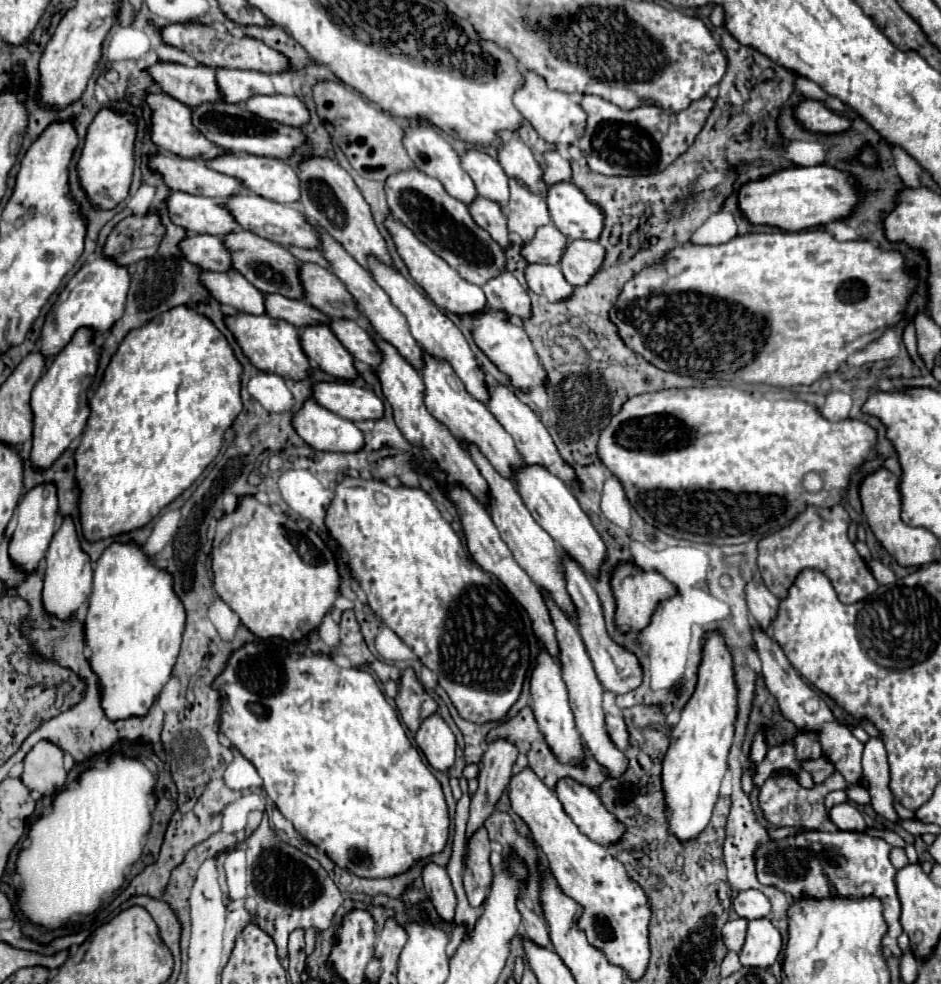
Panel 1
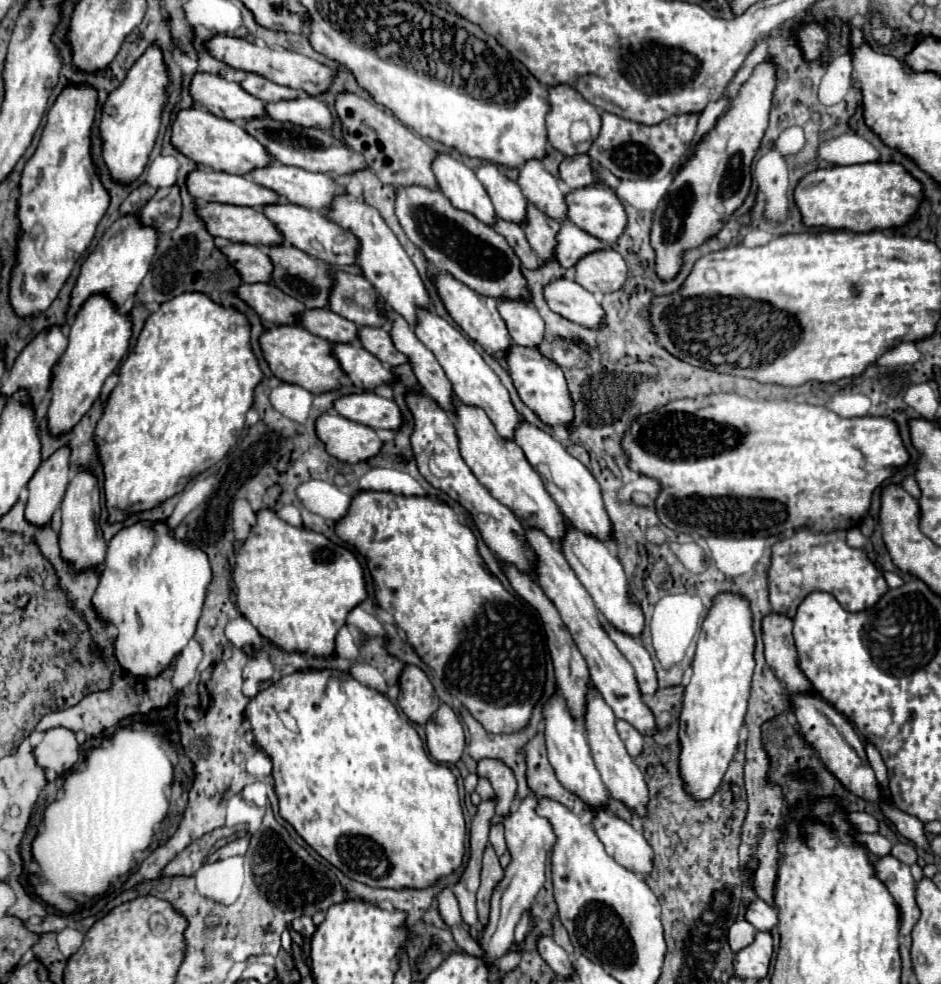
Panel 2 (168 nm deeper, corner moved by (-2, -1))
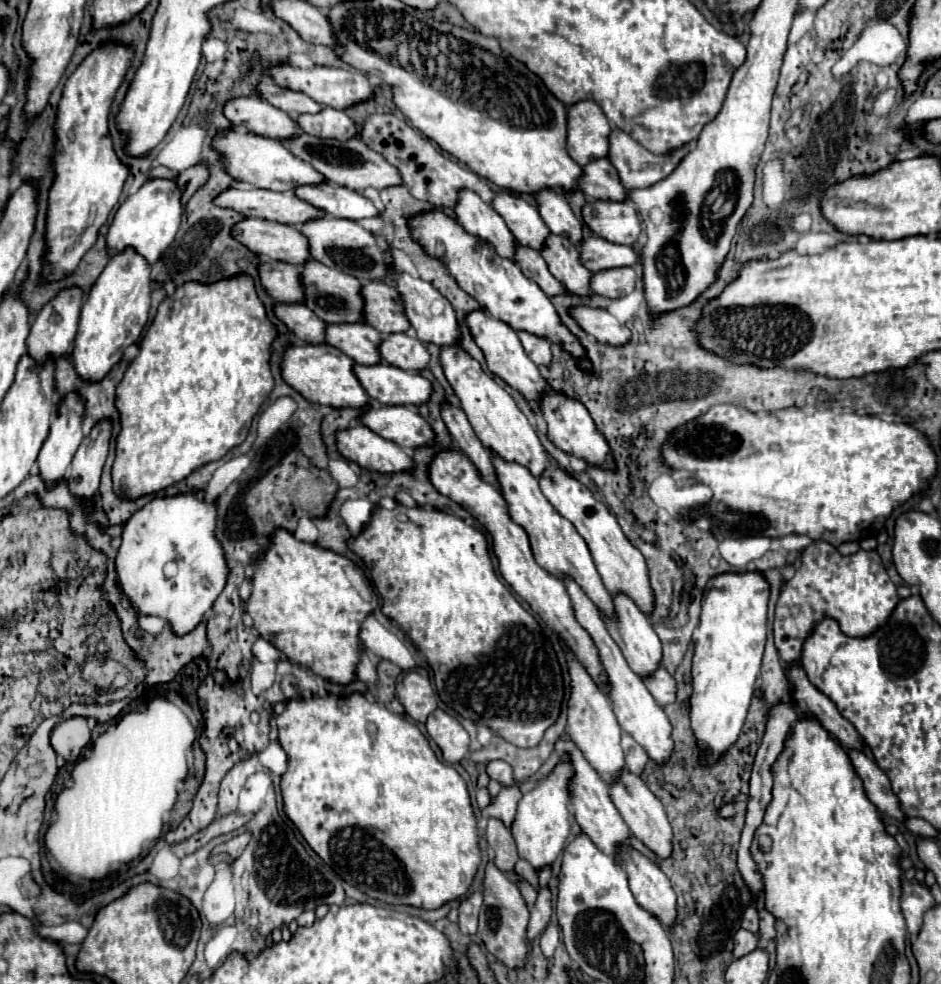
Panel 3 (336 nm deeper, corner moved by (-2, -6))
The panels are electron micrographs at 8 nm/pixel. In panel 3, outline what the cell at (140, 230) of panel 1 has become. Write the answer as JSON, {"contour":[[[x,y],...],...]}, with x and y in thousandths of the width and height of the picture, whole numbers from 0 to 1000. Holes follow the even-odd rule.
{"contour":[[[209,166],[209,168],[205,168],[203,172],[197,172],[194,176],[190,176],[190,178],[188,178],[188,186],[190,186],[192,192],[197,192],[197,194],[194,194],[194,206],[199,206],[201,200],[203,200],[211,190],[216,190],[220,182],[222,182],[222,168],[220,168],[220,166]]]}

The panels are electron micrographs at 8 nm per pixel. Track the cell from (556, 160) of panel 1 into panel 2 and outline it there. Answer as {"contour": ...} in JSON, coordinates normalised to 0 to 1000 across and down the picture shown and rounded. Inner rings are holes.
{"contour":[[[624,157],[598,161],[598,165],[594,167],[594,181],[609,193],[628,189],[632,185],[632,177],[628,173],[628,161]]]}

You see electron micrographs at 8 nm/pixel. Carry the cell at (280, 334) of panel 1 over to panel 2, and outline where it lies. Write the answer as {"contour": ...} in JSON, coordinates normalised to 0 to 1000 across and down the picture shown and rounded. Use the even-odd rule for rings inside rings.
{"contour":[[[301,329],[284,333],[275,341],[275,350],[279,356],[279,362],[288,374],[288,378],[307,390],[316,390],[333,400],[341,400],[348,396],[360,394],[360,382],[365,380],[360,374],[360,368],[356,366],[352,354],[354,350],[326,337],[322,331],[316,329]]]}

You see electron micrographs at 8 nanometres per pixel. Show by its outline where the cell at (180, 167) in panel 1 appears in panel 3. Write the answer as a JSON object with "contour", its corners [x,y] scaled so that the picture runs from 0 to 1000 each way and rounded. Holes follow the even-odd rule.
{"contour":[[[241,192],[228,200],[228,208],[254,214],[260,221],[290,223],[303,229],[322,229],[330,223],[345,221],[345,214],[318,202],[309,196],[294,196],[284,192]]]}

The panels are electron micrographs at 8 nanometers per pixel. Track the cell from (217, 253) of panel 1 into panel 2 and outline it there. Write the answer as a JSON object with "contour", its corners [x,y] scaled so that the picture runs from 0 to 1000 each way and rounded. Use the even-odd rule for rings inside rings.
{"contour":[[[245,246],[241,250],[233,250],[233,254],[241,260],[241,264],[245,264],[245,270],[254,276],[258,287],[286,287],[290,270],[279,250]]]}

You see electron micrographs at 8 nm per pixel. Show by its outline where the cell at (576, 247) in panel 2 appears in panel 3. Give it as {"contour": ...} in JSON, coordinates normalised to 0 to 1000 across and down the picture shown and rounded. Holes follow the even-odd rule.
{"contour":[[[624,241],[617,249],[617,265],[630,277],[651,271],[673,271],[677,269],[677,263],[673,251],[647,247],[639,241]]]}

